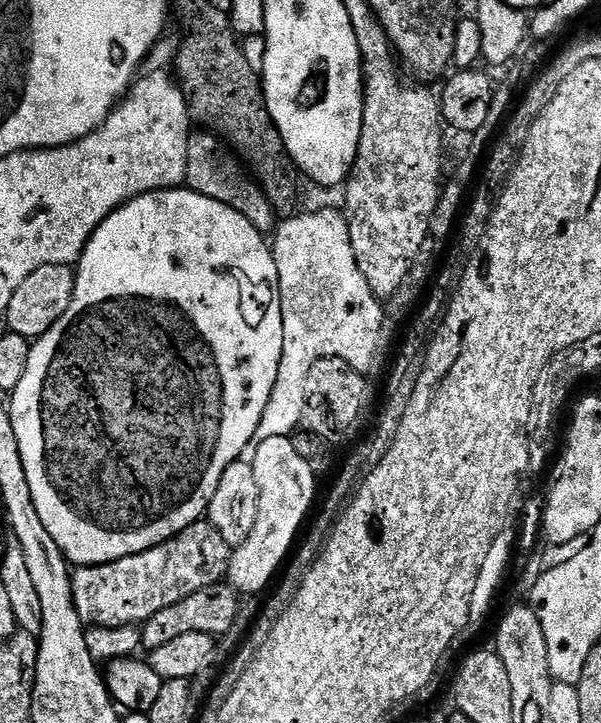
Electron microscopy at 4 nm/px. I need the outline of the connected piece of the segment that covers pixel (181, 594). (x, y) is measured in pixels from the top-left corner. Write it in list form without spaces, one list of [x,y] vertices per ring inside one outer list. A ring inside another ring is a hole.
[[[201,518],[174,538],[145,552],[112,560],[108,564],[85,564],[77,567],[72,572],[74,606],[86,626],[113,628],[131,624],[143,625],[144,621],[154,618],[158,610],[166,610],[166,606],[174,606],[174,602],[182,602],[182,598],[198,594],[198,590],[221,583],[228,575],[228,563],[232,560],[232,553],[233,549],[228,547],[226,538],[222,538],[222,534],[218,534],[216,527],[208,523],[207,519]]]

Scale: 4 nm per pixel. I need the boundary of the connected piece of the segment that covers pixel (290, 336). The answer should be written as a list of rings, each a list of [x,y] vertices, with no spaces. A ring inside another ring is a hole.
[[[335,207],[283,219],[274,230],[270,247],[280,279],[282,362],[262,422],[258,422],[257,441],[291,437],[292,431],[301,427],[306,374],[314,362],[342,358],[354,370],[371,373],[376,351],[382,348],[379,332],[385,307],[358,270],[347,217]]]

